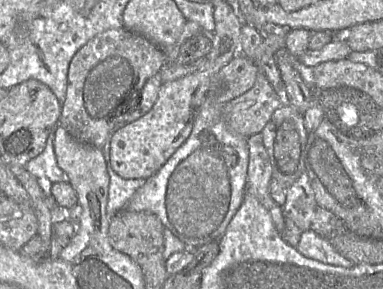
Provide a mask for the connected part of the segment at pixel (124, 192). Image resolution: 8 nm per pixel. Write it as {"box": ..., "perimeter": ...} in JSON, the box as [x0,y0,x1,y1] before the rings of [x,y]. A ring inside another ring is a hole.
{"box":[106,160,146,216],"perimeter":[[[111,160],[106,161],[107,171],[110,176],[107,212],[110,216],[123,211],[130,199],[143,187],[146,180],[129,180],[124,179],[113,170]]]}

